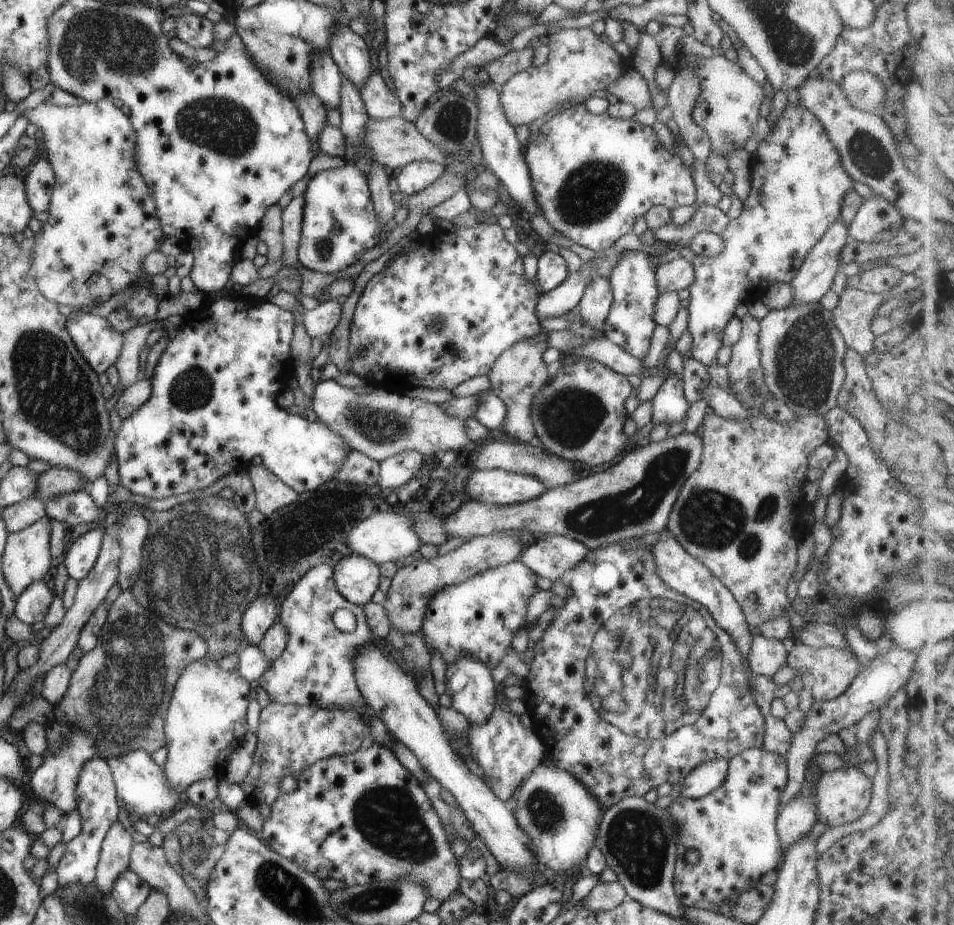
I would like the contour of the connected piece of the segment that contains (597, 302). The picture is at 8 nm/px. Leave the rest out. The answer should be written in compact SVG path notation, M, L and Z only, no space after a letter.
M608 275L592 279L586 286L578 304L583 324L601 330L610 312L614 293Z

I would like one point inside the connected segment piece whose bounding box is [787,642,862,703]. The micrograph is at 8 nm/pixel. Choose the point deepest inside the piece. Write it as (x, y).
(833, 669)

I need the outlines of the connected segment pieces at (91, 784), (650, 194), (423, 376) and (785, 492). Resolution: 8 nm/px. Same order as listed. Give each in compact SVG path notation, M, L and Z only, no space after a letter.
M96 757L95 759L90 759L84 763L75 786L75 795L77 800L77 810L80 812L81 816L81 832L67 843L65 852L57 866L55 871L58 876L57 881L59 882L57 889L63 887L66 883L81 882L86 884L92 882L97 875L97 866L103 840L105 839L109 828L117 821L117 814L120 807L119 800L117 799L117 788L115 787L113 779L113 772L106 760Z
M580 102L556 114L539 130L538 138L524 149L533 194L546 222L559 234L578 244L600 252L631 232L636 218L644 216L653 206L662 205L672 211L695 203L697 188L691 168L684 165L678 153L665 150L651 126L633 119L612 117L607 112L592 114L585 103Z
M480 222L474 227L458 227L453 231L443 231L437 227L429 233L423 233L422 240L418 242L418 248L396 258L390 266L383 268L372 276L366 284L355 307L352 323L350 325L349 356L352 360L352 371L363 378L366 385L384 387L386 390L403 394L406 390L430 386L454 390L461 382L467 381L473 376L488 374L494 361L509 347L518 341L531 339L535 334L543 330L541 320L536 316L535 306L538 302L540 290L534 279L526 277L522 257L516 251L515 246L506 241L504 230L497 225L487 225Z
M763 406L760 409L748 410L751 412L751 416L743 421L724 418L716 411L713 414L705 415L699 431L703 440L700 466L695 467L692 474L689 474L686 482L682 485L674 508L670 513L666 529L675 536L675 539L686 552L689 552L696 560L699 560L733 594L733 597L736 598L744 611L749 626L759 627L763 622L779 618L779 616L785 614L788 608L791 608L791 602L786 595L786 588L796 570L798 544L807 533L803 512L811 507L805 500L803 491L806 472L809 469L809 456L815 448L829 440L829 430L823 415L808 415L805 417L796 415L796 423L786 425L770 420L764 413Z

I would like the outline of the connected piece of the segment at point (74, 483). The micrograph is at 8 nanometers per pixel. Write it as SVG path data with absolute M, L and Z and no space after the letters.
M62 465L50 468L48 472L39 474L36 497L45 501L50 497L57 497L76 491L89 491L90 484L74 469Z

